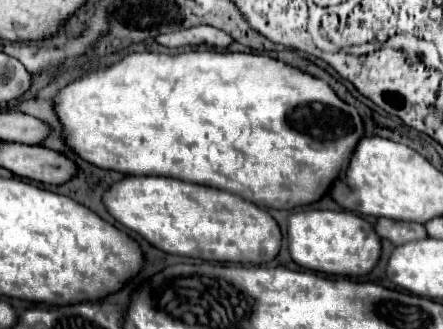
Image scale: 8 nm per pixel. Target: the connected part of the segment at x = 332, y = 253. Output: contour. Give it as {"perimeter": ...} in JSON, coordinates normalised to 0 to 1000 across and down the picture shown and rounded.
{"perimeter":[[[686,638],[650,663],[650,760],[659,790],[695,821],[758,833],[758,839],[817,839],[831,833],[858,778],[858,723],[835,675],[795,644],[749,638]]]}

